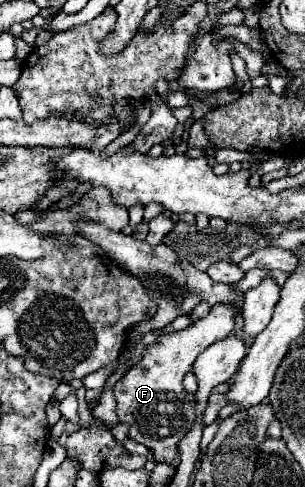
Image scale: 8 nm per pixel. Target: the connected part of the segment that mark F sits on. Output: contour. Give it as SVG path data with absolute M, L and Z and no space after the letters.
M216 303L210 307L208 315L202 319L194 319L190 327L170 333L170 335L162 335L154 345L148 345L142 359L114 385L114 395L116 395L116 413L120 423L128 425L128 437L146 445L152 453L154 453L154 461L156 463L168 463L172 467L178 467L180 463L180 449L178 443L186 437L186 433L194 427L196 423L196 399L192 393L186 393L182 387L182 377L192 369L192 363L196 361L196 357L208 349L214 341L220 341L224 337L228 337L234 329L234 317L236 317L236 305L230 303Z

